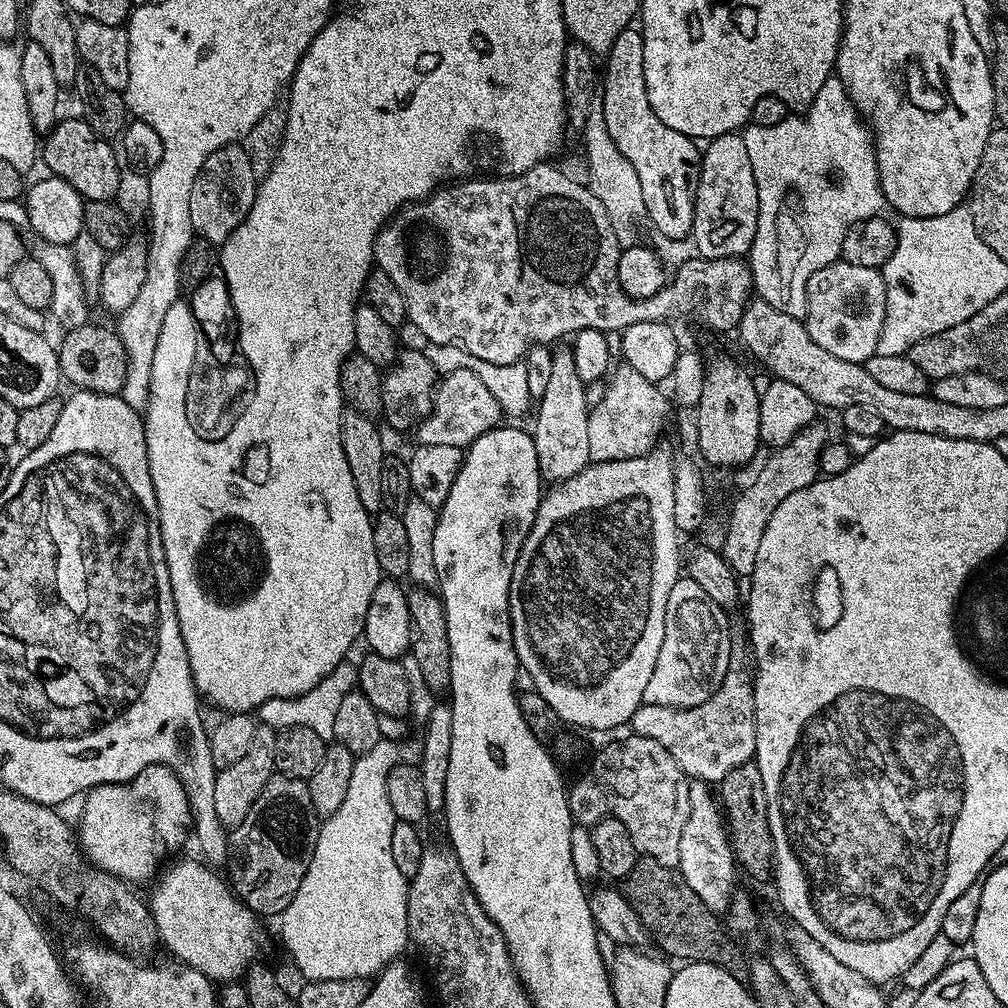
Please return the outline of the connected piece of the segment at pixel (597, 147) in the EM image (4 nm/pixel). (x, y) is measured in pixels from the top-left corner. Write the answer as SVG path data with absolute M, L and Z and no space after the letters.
M599 102L593 104L592 109L588 112L588 119L584 122L582 135L584 135L584 156L588 159L586 183L598 198L598 202L602 202L602 206L610 214L612 227L615 229L615 243L621 249L629 248L638 240L632 227L635 226L639 216L645 215L642 182L638 182L638 173L634 170L634 166L630 166L626 154L622 154L622 150L618 150L614 138L610 138Z

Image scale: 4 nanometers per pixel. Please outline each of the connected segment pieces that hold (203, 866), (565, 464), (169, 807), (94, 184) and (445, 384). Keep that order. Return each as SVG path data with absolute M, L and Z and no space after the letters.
M180 860L177 864L169 863L157 877L158 884L153 888L152 900L150 899L150 915L156 923L160 944L168 947L176 955L173 957L179 963L189 964L213 982L239 981L245 975L249 964L259 957L256 955L260 952L260 939L264 936L263 930L260 929L261 917L251 912L237 898L230 889L229 883L222 876L220 878L214 873L217 871L209 867L207 863L196 860Z
M557 347L551 353L546 390L534 408L536 425L530 428L534 450L538 454L540 478L549 485L574 478L590 463L590 438L588 437L590 403L588 404L588 396L584 393L586 382L578 378L571 347L559 348Z
M164 764L146 766L146 770L142 770L126 784L99 784L96 788L90 788L83 800L80 828L78 824L81 850L94 867L114 874L120 880L127 880L133 886L139 886L143 880L152 880L161 871L160 860L167 861L167 856L178 851L184 839L189 839L192 807L188 804L188 795L182 782Z
M83 118L77 120L61 119L51 132L47 133L42 144L42 164L53 177L64 179L83 197L89 200L115 201L116 191L120 188L120 166L117 149L102 139Z
M454 370L447 373L437 383L432 394L432 409L425 420L421 420L414 429L421 445L430 448L463 448L467 449L479 436L486 434L491 428L501 423L502 413L498 398L470 370Z

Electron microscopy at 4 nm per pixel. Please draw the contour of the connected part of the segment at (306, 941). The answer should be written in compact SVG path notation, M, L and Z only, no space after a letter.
M377 744L374 750L369 752L361 752L356 756L354 762L354 770L350 774L350 786L346 789L346 802L342 802L342 806L338 806L338 810L334 810L334 814L330 814L320 824L320 833L316 839L314 846L314 854L310 858L310 866L306 870L306 874L302 878L302 886L298 886L298 894L294 894L294 898L290 902L290 906L286 906L286 910L280 913L278 923L280 923L280 940L284 943L284 948L288 951L290 959L296 963L296 968L305 977L305 981L314 980L363 980L365 978L375 977L386 965L392 963L401 955L400 951L404 947L409 947L410 937L408 934L408 881L409 879L402 876L401 871L394 866L393 855L390 852L391 834L397 822L394 810L390 806L390 798L386 798L386 778L385 772L380 770L380 754L378 754Z

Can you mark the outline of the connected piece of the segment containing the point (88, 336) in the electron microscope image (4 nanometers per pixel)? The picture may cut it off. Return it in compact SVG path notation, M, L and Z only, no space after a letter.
M87 322L69 327L64 333L64 341L58 344L60 375L68 380L76 390L97 392L103 396L115 396L126 382L126 346L122 346L119 331L103 328L100 324Z

